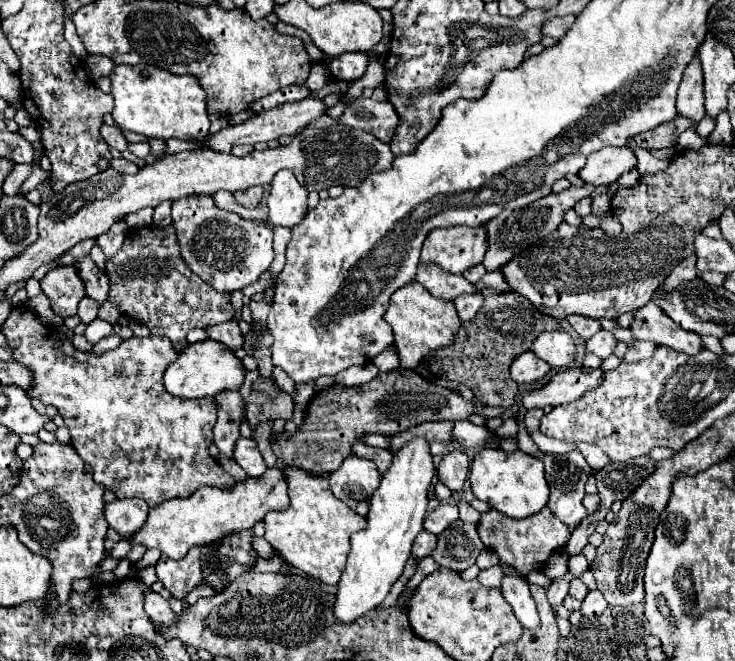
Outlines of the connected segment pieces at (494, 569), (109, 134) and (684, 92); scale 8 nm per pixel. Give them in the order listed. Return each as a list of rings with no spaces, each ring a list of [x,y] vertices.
[[[491,566],[483,572],[479,572],[477,576],[479,584],[483,584],[485,588],[493,588],[493,586],[501,586],[501,580],[503,580],[503,570],[499,566]]]
[[[103,124],[101,134],[103,134],[103,140],[105,140],[111,148],[117,148],[119,152],[123,152],[123,150],[129,148],[129,140],[123,136],[123,132],[121,132],[117,126],[107,126],[107,124]]]
[[[699,54],[693,56],[691,64],[687,64],[683,72],[683,80],[679,86],[679,96],[677,96],[677,112],[695,122],[703,118],[703,112],[705,112],[703,108],[703,70],[701,70]]]

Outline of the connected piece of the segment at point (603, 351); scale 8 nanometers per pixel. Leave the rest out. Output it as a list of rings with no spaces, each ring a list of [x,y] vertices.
[[[599,330],[591,340],[587,340],[587,352],[597,354],[599,358],[609,358],[609,356],[615,352],[617,342],[619,342],[619,340],[617,340],[611,332]]]

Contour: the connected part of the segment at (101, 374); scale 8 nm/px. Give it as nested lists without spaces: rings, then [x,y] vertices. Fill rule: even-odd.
[[[27,306],[13,307],[7,322],[3,324],[3,334],[13,350],[13,356],[17,362],[25,364],[27,368],[33,370],[35,374],[35,382],[29,390],[29,396],[39,396],[43,398],[43,402],[47,404],[53,404],[59,408],[59,414],[63,416],[65,420],[65,426],[71,430],[71,438],[73,438],[73,448],[77,450],[77,454],[83,458],[83,462],[87,462],[91,468],[93,468],[93,480],[103,484],[107,490],[113,490],[117,498],[141,498],[145,500],[151,508],[159,506],[161,502],[169,500],[169,498],[187,498],[191,496],[197,488],[201,486],[231,486],[235,482],[233,476],[225,474],[223,468],[213,460],[213,456],[209,454],[209,446],[213,444],[213,426],[217,422],[217,404],[213,398],[195,398],[195,400],[187,400],[187,398],[177,398],[177,396],[171,396],[165,388],[163,388],[163,372],[165,368],[177,360],[177,352],[175,348],[171,346],[171,342],[167,338],[159,338],[159,336],[149,336],[149,338],[129,338],[129,340],[123,340],[119,344],[119,348],[115,350],[109,350],[105,352],[103,356],[95,356],[93,352],[79,352],[73,348],[73,344],[69,340],[52,340],[51,332],[55,332],[54,328],[41,324],[41,320],[27,308]]]

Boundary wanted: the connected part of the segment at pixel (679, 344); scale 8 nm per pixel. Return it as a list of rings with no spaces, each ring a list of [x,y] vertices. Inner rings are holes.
[[[653,302],[645,304],[643,308],[639,308],[635,312],[631,330],[637,340],[651,340],[659,346],[667,346],[667,348],[671,348],[675,352],[683,352],[687,356],[695,356],[705,348],[705,344],[701,342],[701,336],[697,332],[685,330],[679,324],[675,324]]]

